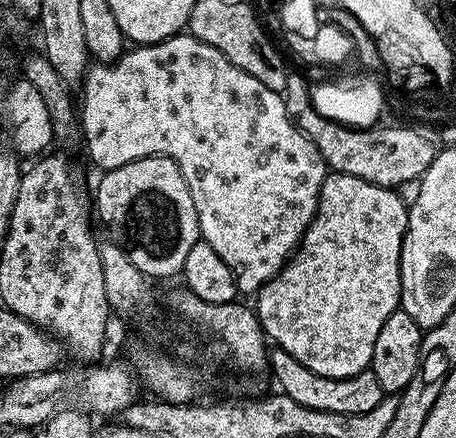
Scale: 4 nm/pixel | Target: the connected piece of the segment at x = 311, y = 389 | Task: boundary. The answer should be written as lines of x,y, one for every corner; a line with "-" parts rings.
273,346
268,352
268,367
273,377
276,378
277,385
280,386
277,388
283,394
294,397
298,405
306,405
306,409
322,409
330,413
346,413
347,415
370,413
370,409
374,409
374,405
378,405
378,401
382,401
386,394
382,385
378,385
378,377
374,377
370,369
362,373
354,373
354,377
342,377
341,379
322,377
306,369
302,361
290,357
290,353
286,353
277,346

